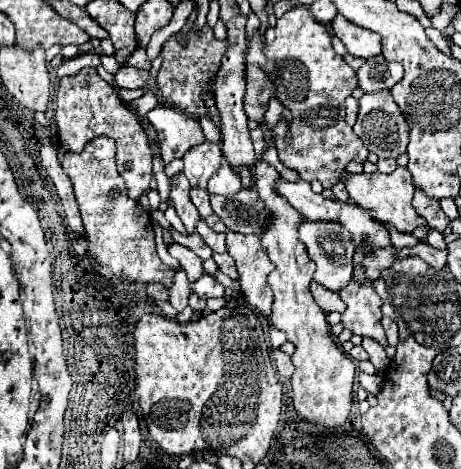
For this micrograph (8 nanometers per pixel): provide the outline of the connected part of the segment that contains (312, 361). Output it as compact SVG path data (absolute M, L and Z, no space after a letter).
M257 161L257 191L263 199L267 211L271 211L271 221L267 231L261 235L261 245L267 249L271 263L275 269L269 275L269 285L275 293L271 325L287 333L287 341L295 345L295 353L291 355L291 363L295 367L291 375L293 387L293 407L303 421L321 425L325 429L343 427L349 417L353 403L353 377L355 365L353 361L337 347L333 337L329 335L327 315L317 307L315 299L309 293L309 283L313 279L315 263L309 259L305 245L297 237L297 227L301 223L301 215L273 191L273 183L279 179L279 173L269 167L265 161Z

